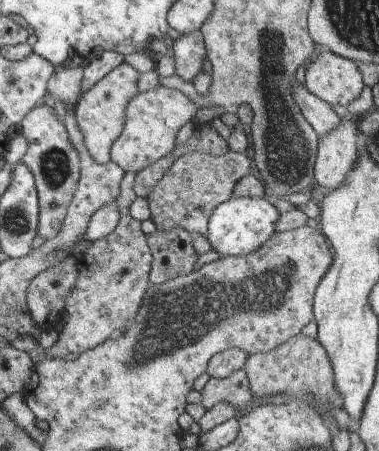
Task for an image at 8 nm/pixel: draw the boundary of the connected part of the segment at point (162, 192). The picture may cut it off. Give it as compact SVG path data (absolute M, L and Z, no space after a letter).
M203 151L185 152L152 189L145 192L151 211L150 219L155 223L156 229L159 231L185 229L193 234L207 236L211 214L220 203L232 198L237 181L253 172L251 162L246 153L233 151L222 156Z

